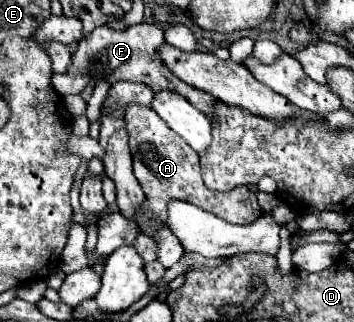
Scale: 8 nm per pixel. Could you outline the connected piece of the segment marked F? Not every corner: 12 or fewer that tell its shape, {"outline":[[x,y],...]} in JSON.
{"outline":[[98,27],[78,43],[58,95],[104,79],[174,91],[210,115],[216,99],[158,59],[162,27]]}

